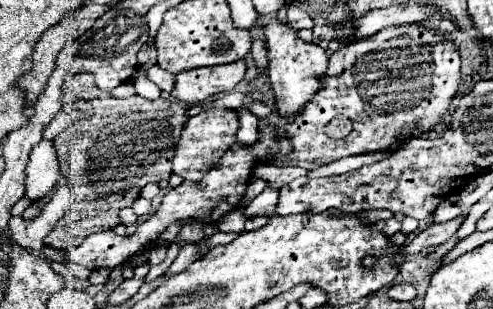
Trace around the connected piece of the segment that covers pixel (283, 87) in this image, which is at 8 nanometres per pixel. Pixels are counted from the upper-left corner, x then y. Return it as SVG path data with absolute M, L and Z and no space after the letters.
M270 19L264 25L264 33L266 33L266 47L268 47L268 77L276 95L276 109L280 115L284 117L294 117L306 101L310 101L314 97L314 93L318 91L318 77L324 73L326 65L328 65L328 55L322 47L318 47L316 43L306 43L298 37L298 31L278 19Z

